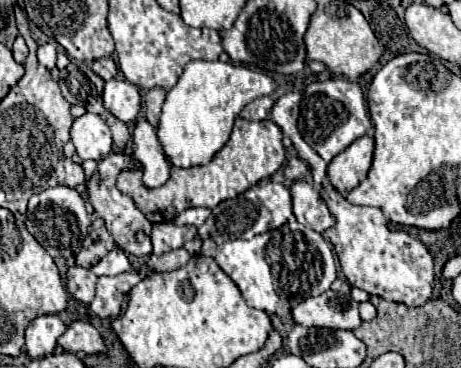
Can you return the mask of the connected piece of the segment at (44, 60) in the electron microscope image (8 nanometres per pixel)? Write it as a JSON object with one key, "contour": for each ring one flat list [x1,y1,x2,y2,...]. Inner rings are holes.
{"contour":[[42,44,38,48,38,60,42,66,46,66,48,70,56,66,56,48,52,44]]}

